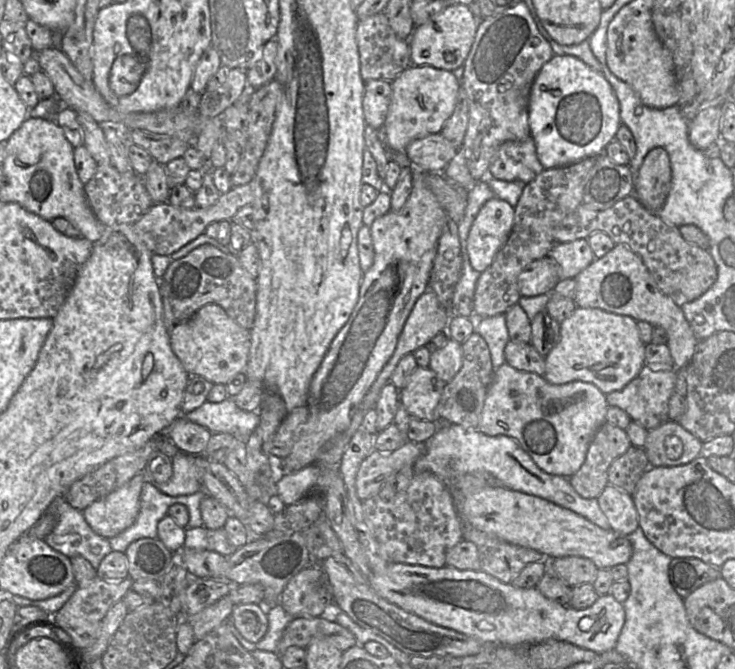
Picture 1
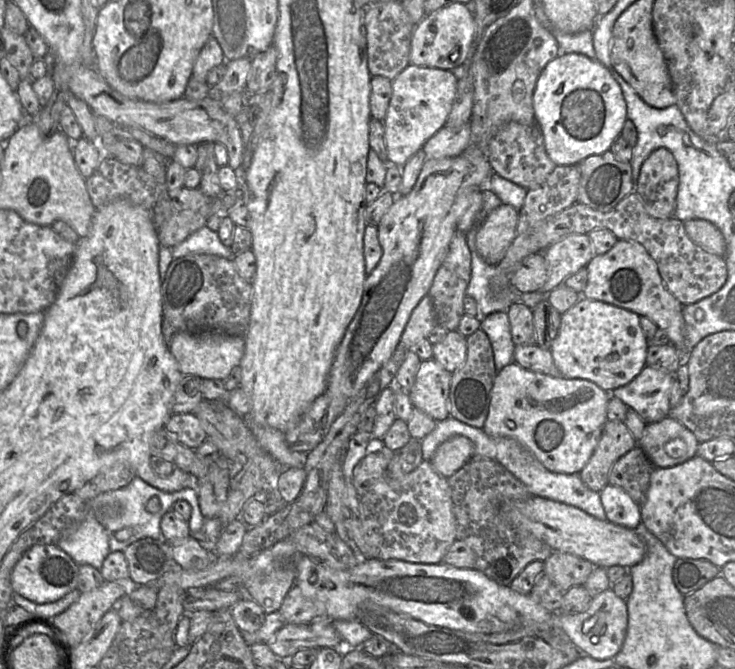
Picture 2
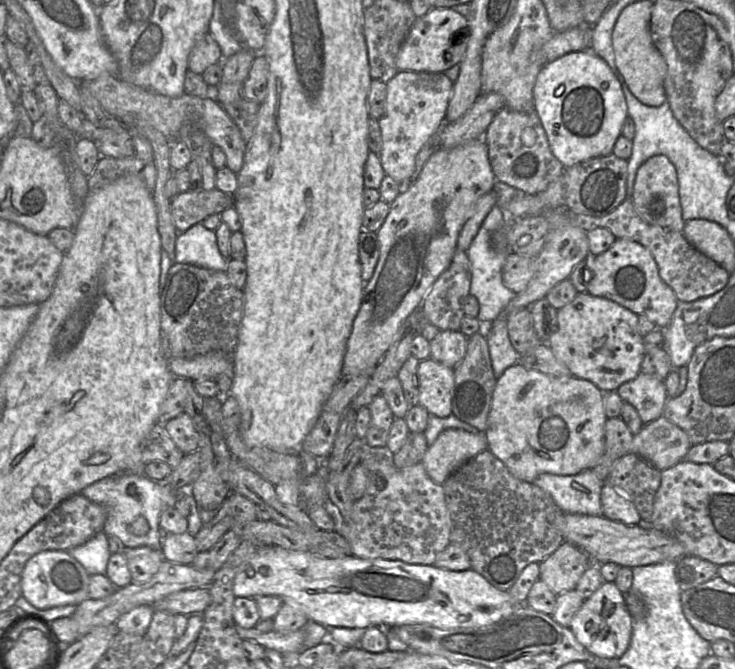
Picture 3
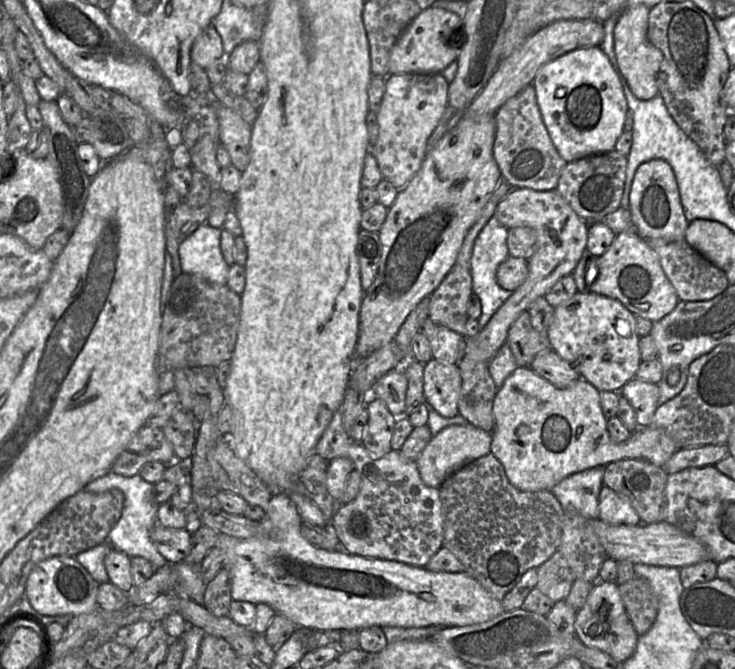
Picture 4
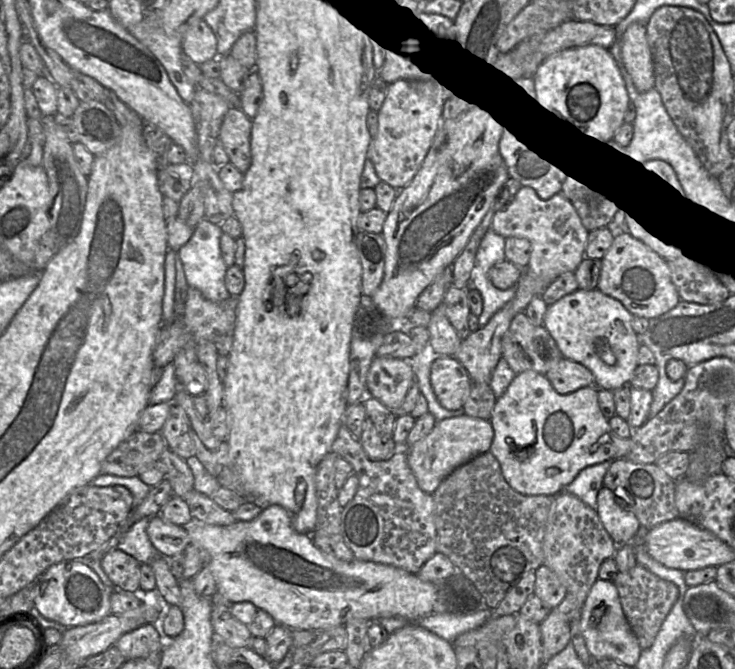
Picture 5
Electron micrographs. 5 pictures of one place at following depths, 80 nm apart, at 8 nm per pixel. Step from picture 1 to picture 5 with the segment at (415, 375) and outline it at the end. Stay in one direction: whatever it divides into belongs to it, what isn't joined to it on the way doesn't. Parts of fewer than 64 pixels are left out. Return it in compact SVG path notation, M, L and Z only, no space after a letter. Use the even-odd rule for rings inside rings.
M430 356L430 382L439 403L448 410L460 409L473 383L466 368L454 356Z

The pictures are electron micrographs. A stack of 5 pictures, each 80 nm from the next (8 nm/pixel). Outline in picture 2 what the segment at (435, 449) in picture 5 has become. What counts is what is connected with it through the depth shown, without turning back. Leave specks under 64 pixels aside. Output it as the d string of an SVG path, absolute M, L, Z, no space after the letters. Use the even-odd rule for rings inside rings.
M456 435L437 448L430 462L441 476L448 479L473 456L473 442L465 436Z

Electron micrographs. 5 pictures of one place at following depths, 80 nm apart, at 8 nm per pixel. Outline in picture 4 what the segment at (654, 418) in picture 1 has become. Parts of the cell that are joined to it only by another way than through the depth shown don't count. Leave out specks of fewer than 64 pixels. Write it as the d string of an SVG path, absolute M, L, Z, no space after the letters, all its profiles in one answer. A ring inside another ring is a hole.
M634 377L623 386L619 394L624 396L634 409L638 427L648 427L652 424L658 407L658 384Z

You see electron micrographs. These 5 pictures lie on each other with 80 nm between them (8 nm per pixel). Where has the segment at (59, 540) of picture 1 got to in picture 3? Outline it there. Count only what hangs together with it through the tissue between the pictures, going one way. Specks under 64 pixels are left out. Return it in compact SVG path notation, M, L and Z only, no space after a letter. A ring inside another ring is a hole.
M104 531L97 533L87 542L68 551L89 575L106 573L111 552L109 540Z

